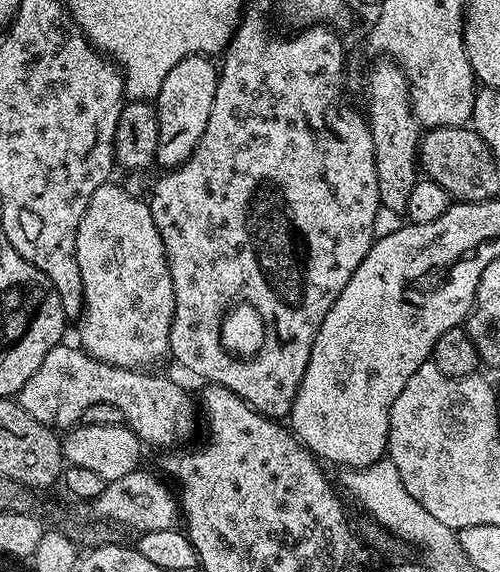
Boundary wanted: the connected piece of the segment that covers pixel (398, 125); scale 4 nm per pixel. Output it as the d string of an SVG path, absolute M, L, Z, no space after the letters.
M397 62L378 63L366 75L366 107L374 160L376 161L376 189L379 204L393 211L405 212L412 185L420 178L418 145L420 124L414 117L410 80Z

